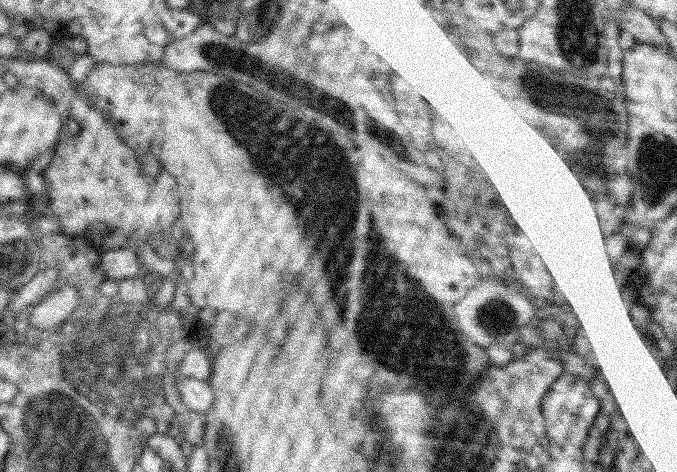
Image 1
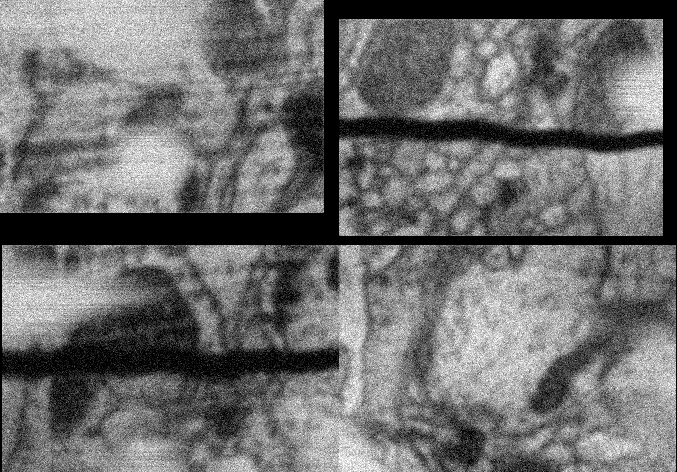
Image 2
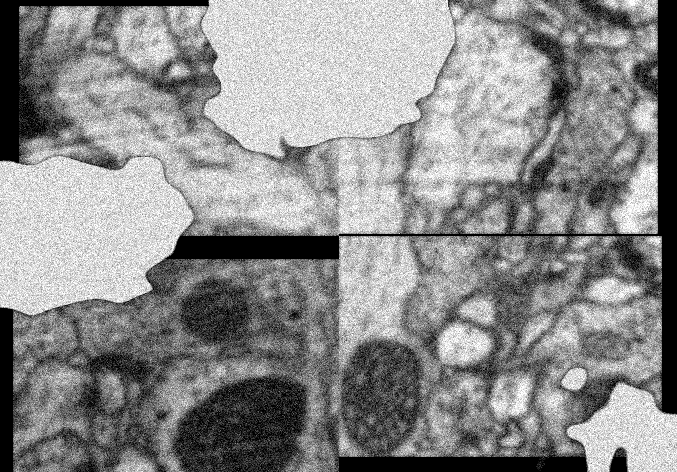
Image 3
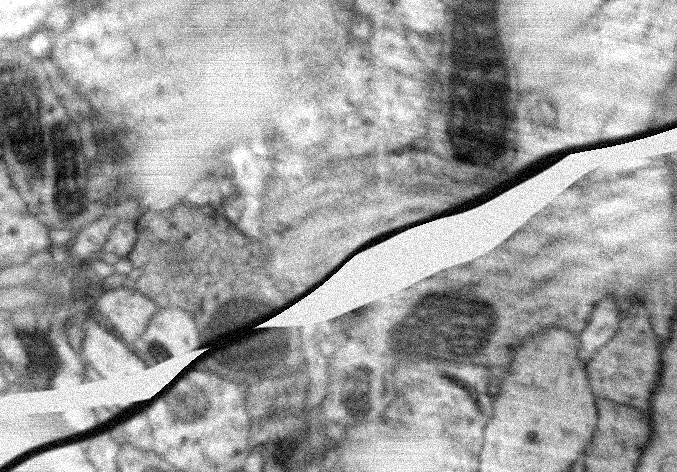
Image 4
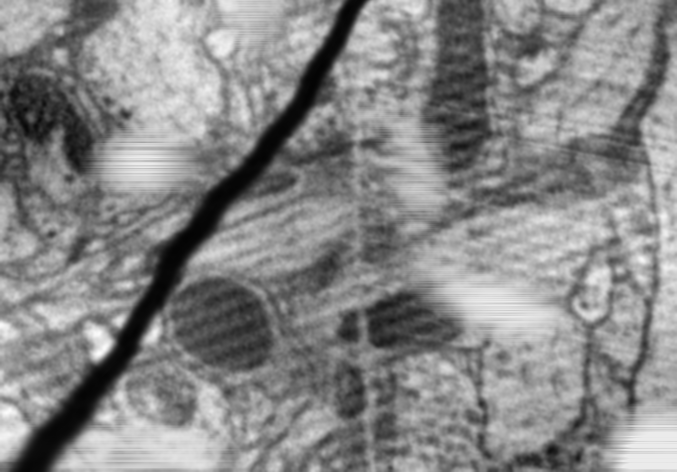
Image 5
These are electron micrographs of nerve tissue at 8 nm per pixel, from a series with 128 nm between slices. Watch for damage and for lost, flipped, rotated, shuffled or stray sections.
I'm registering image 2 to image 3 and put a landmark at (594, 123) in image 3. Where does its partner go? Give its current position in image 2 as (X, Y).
(391, 313)

